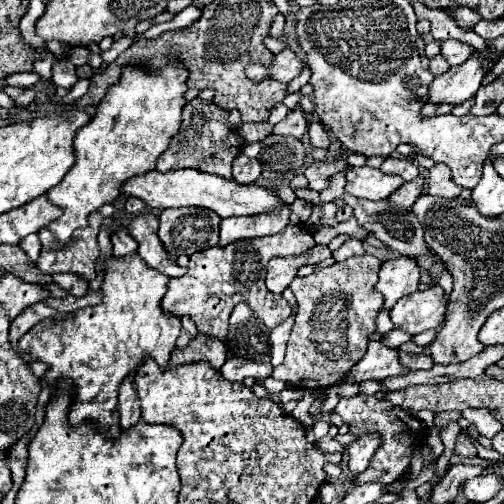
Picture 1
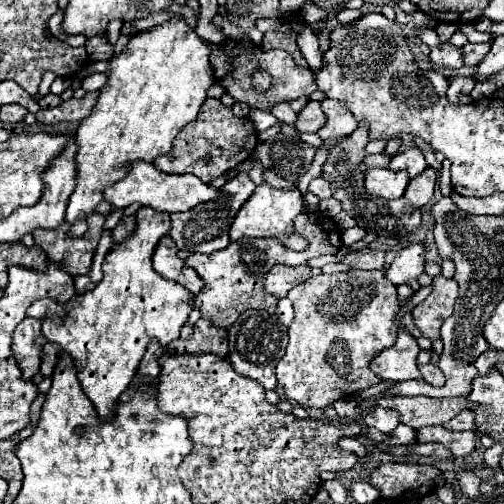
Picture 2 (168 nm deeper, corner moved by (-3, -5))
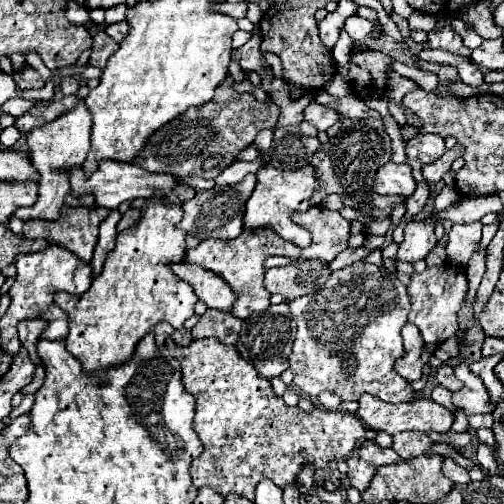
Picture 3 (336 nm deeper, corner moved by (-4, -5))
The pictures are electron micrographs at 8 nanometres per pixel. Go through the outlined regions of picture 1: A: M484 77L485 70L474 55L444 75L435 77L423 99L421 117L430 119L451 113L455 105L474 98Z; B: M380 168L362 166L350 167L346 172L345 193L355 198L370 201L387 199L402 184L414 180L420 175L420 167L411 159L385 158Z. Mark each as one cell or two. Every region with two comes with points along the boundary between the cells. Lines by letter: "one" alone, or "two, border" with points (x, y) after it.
A: two, border (423, 102), (445, 102), (454, 105)
B: two, border (379, 169), (385, 173), (398, 175), (404, 182)

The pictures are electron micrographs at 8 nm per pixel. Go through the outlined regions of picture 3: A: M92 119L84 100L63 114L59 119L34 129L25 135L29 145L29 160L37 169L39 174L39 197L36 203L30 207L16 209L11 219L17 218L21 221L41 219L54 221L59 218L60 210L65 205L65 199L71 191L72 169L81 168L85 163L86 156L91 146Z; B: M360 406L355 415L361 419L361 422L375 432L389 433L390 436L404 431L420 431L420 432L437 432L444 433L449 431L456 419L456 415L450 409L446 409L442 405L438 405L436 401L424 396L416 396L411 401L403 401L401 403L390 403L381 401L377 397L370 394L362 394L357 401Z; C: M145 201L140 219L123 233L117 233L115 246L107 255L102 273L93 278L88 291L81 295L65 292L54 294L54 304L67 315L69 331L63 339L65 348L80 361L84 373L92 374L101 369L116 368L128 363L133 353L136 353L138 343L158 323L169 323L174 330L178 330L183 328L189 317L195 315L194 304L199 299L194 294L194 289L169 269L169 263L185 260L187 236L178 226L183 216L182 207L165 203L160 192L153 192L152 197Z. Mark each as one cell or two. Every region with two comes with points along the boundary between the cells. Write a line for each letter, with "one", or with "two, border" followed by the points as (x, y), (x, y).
A: one
B: one
C: one

